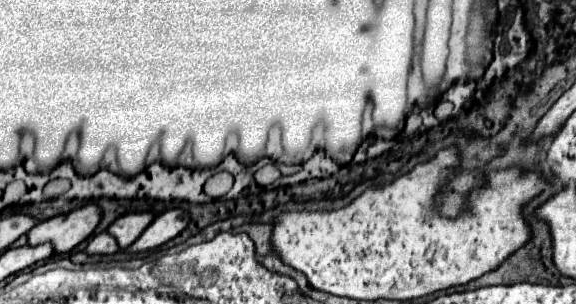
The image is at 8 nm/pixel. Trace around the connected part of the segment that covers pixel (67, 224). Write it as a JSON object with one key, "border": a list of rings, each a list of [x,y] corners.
{"border":[[[85,205],[73,209],[71,213],[63,213],[51,217],[35,227],[29,237],[29,245],[53,243],[55,253],[67,253],[85,241],[101,221],[101,209],[97,205]]]}

